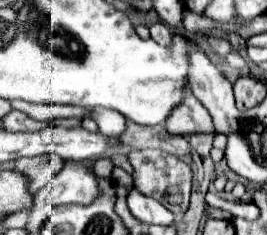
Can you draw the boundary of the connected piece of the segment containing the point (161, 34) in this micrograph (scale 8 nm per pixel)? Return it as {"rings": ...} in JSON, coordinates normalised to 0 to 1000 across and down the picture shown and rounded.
{"rings":[[[584,94],[584,102],[562,111],[562,153],[599,187],[629,187],[637,162],[644,162],[644,128],[637,128],[637,111],[614,111],[607,94]]]}

